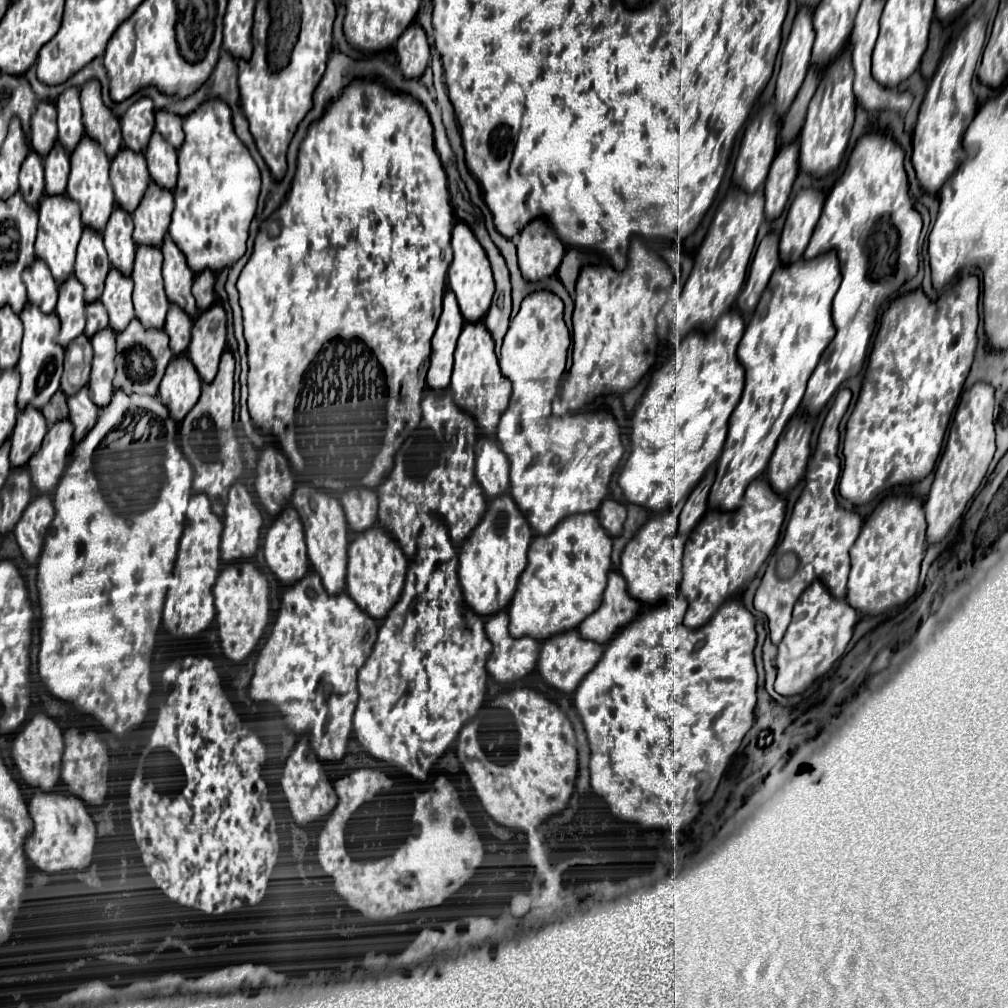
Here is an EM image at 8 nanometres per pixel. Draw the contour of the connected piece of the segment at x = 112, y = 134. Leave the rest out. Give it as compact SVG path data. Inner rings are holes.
M90 79L90 83L86 83L86 87L80 89L80 101L82 101L82 121L86 133L92 139L96 139L112 159L122 147L120 123L118 117L104 105L102 87L98 79Z

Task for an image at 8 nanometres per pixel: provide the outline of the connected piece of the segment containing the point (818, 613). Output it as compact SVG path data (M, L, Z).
M814 581L798 599L792 613L792 623L786 629L784 639L778 645L776 653L776 683L774 689L780 695L796 695L802 693L814 679L824 675L834 661L838 661L848 641L852 639L854 625L858 621L858 613L848 605L846 599L838 599L830 595L830 591L822 585L822 581Z

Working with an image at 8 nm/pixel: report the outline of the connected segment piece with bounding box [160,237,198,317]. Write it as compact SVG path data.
M164 237L164 243L162 243L160 249L162 249L162 255L164 255L162 275L164 275L164 289L166 289L168 299L172 303L180 305L190 317L196 317L198 309L196 309L194 297L190 293L194 273L190 271L186 257L182 255L178 245L170 237Z

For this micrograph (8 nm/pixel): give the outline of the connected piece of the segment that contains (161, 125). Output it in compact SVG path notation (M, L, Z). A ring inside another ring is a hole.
M158 109L156 111L156 129L176 149L182 145L184 131L182 131L182 117L180 115L174 115L174 113L166 111L166 109Z

